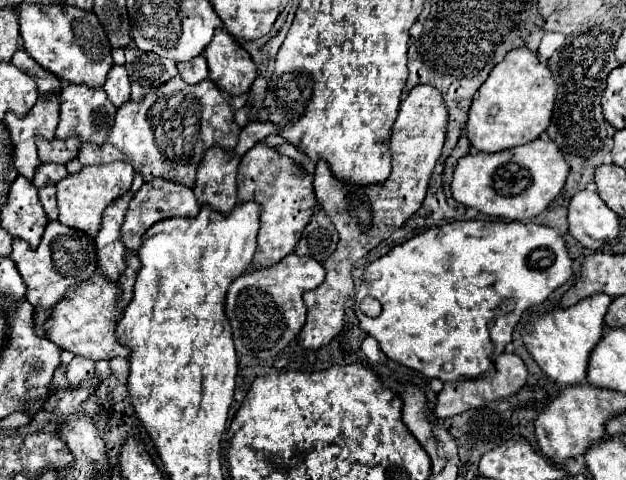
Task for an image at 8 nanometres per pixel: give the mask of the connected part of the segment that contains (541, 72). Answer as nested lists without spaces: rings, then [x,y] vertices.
[[[528,48],[512,50],[492,68],[478,96],[474,96],[474,104],[470,104],[468,112],[466,136],[478,152],[498,152],[532,142],[550,124],[554,100],[556,84],[548,66],[538,60],[538,54]]]

